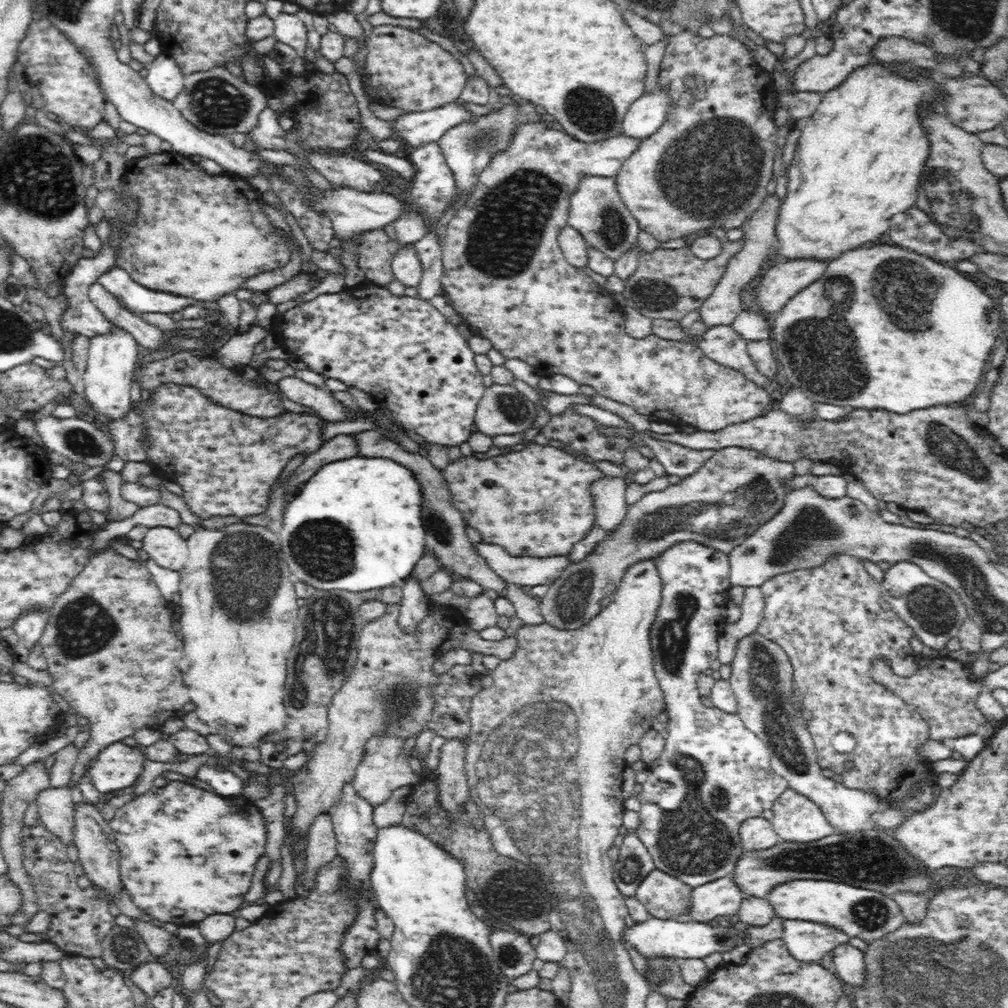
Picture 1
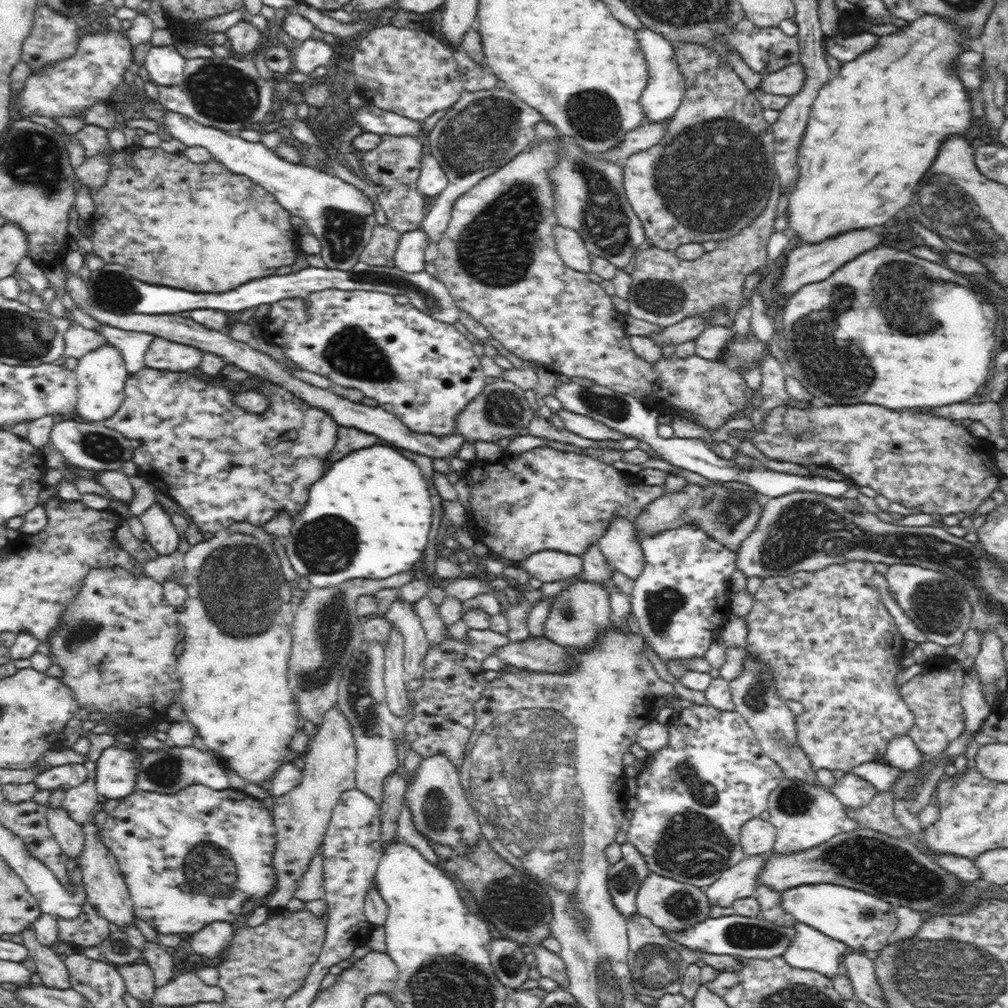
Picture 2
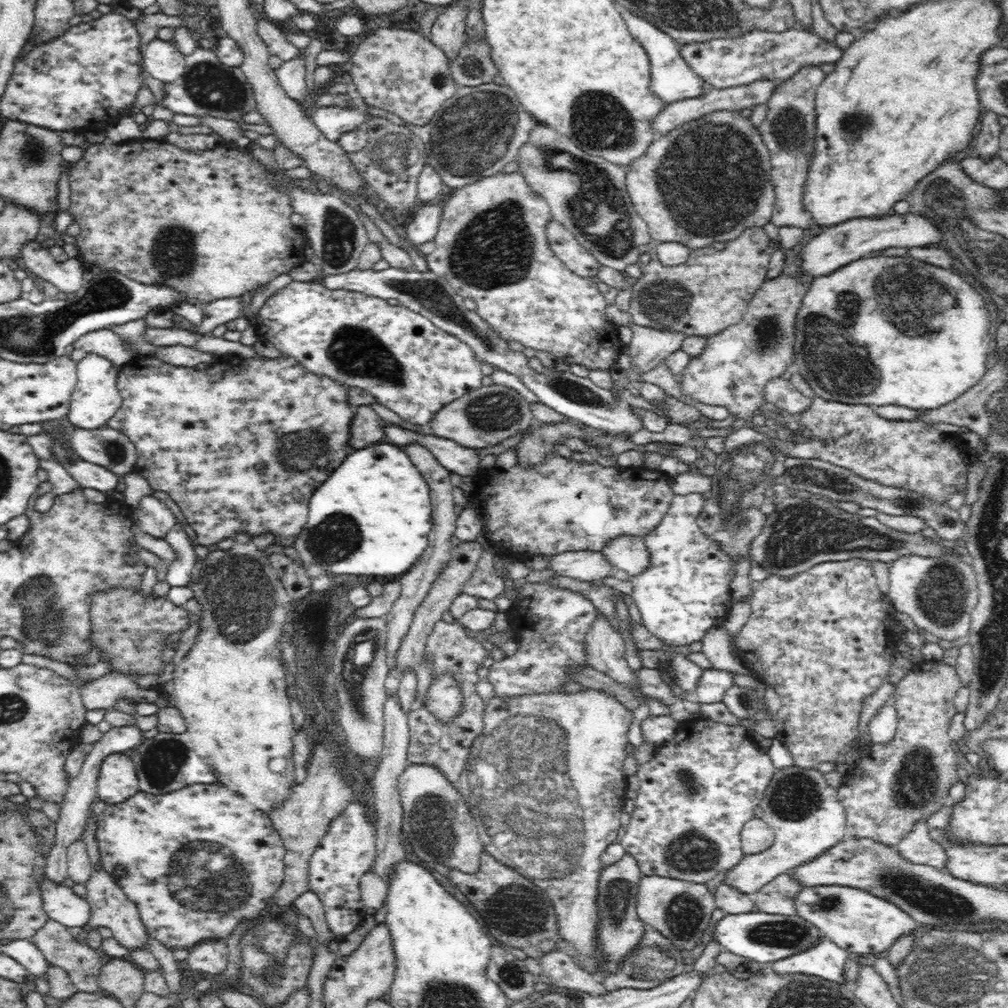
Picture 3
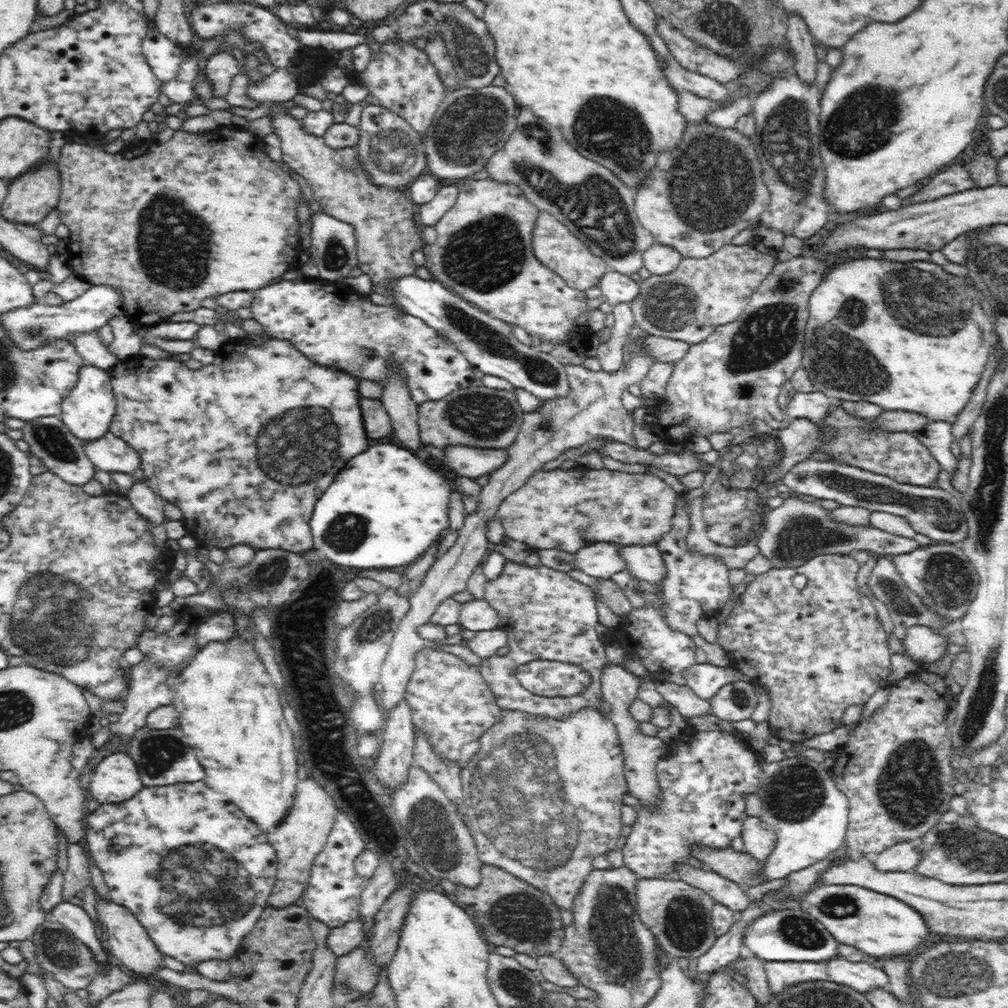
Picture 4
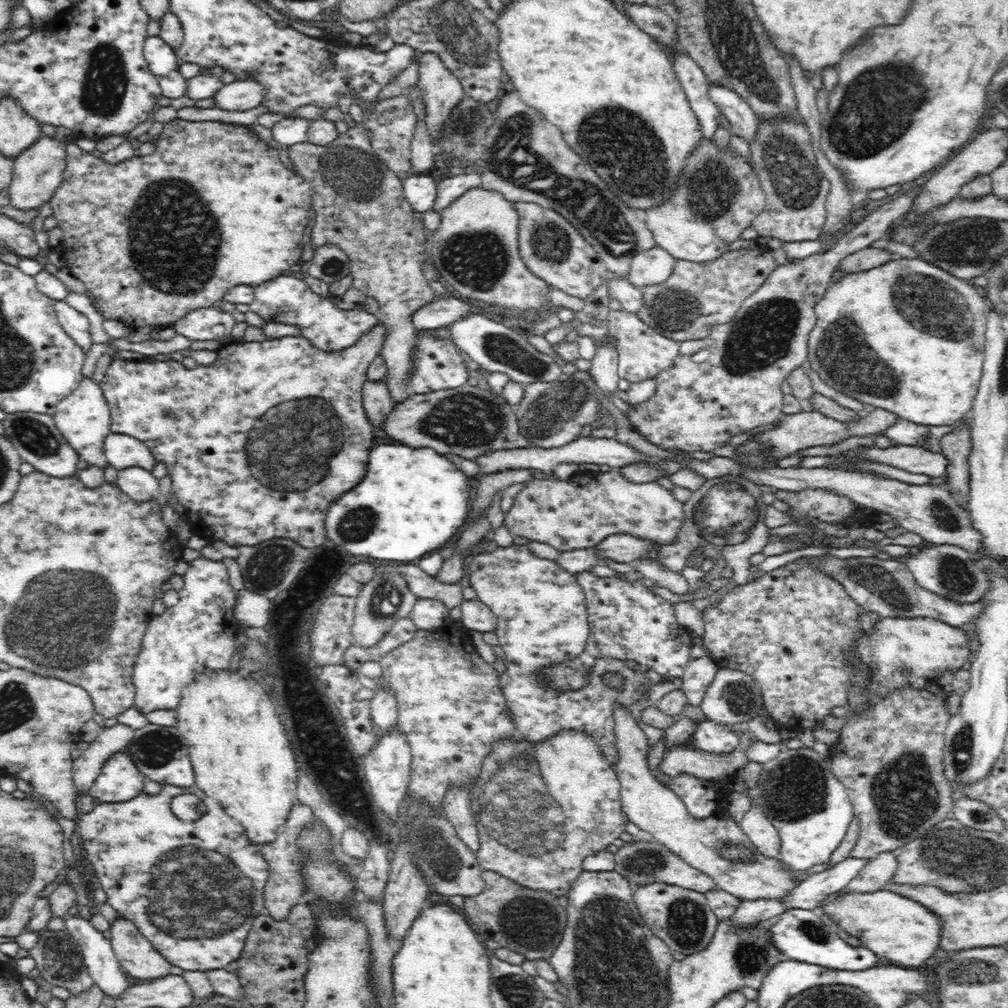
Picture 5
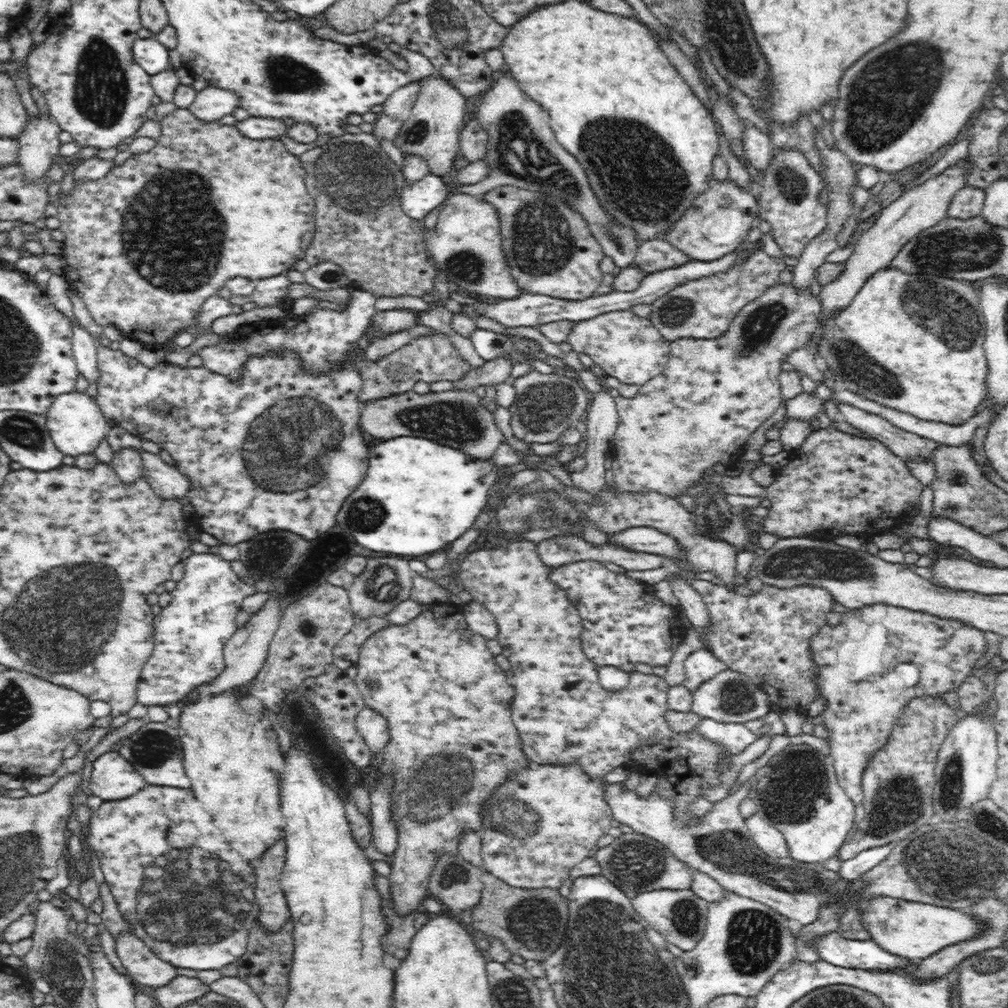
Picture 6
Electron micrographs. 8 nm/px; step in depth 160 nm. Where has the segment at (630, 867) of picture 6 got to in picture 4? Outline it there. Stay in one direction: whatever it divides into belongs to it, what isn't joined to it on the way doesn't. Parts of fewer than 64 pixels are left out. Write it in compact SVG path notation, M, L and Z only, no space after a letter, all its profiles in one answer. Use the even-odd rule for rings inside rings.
M680 863L675 870L678 879L703 890L715 902L731 908L736 914L745 909L751 901L738 884L720 876L717 872L698 869L688 863Z

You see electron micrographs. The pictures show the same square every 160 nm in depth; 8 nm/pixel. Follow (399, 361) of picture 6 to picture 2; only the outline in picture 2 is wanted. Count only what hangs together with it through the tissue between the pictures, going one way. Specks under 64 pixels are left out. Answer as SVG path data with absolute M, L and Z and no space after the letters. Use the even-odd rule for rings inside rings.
M341 426L338 428L337 441L330 454L328 454L328 462L334 462L348 456L355 450L365 449L374 446L380 442L380 437L354 428Z

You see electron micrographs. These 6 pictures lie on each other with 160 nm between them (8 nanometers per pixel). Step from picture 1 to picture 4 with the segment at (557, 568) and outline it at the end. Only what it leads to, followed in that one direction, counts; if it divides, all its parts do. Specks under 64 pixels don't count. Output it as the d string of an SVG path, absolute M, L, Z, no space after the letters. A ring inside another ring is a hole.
M608 542L585 546L575 554L576 567L591 577L608 580L627 566L620 547Z

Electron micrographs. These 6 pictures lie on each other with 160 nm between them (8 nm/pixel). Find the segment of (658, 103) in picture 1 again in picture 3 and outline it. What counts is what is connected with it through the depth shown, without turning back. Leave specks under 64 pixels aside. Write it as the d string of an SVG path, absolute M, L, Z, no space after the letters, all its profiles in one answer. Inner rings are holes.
M622 8L622 18L628 24L630 34L640 42L644 50L646 50L651 68L651 86L650 89L668 105L678 100L686 98L697 98L703 96L707 92L707 85L703 79L692 71L692 68L683 59L681 53L678 52L676 42L669 34L662 32L654 24L649 23L646 19L634 15L632 11Z

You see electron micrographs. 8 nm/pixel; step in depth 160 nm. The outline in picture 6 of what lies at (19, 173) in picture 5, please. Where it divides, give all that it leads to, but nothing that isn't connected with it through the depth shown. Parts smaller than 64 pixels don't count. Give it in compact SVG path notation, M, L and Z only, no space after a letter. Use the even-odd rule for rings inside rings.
M30 116L25 124L19 143L16 163L22 167L26 183L41 181L46 171L54 164L61 148L59 135L61 128L48 116Z

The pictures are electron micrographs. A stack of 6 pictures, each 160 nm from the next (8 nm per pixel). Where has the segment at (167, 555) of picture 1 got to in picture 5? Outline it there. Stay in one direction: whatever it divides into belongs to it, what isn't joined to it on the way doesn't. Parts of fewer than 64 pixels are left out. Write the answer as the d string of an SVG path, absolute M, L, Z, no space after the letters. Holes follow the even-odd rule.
M140 467L117 470L117 485L134 501L156 499L160 495L158 479Z

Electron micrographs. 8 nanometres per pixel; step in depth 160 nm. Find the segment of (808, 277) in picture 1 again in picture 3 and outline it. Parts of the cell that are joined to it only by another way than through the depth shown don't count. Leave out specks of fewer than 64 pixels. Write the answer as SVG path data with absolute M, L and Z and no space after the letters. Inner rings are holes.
M904 214L904 216L886 216L882 218L854 218L842 224L826 227L812 236L802 249L801 267L803 274L810 279L832 274L835 270L870 256L870 252L885 248L916 248L916 246L936 246L942 242L942 231L930 218L922 214Z

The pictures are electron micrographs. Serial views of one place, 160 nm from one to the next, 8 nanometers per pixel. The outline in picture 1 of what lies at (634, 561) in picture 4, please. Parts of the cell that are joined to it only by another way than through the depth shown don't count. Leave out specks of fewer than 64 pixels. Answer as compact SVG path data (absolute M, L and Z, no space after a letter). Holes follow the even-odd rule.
M604 476L590 484L590 493L594 499L595 524L607 532L620 526L626 516L626 481L620 477Z

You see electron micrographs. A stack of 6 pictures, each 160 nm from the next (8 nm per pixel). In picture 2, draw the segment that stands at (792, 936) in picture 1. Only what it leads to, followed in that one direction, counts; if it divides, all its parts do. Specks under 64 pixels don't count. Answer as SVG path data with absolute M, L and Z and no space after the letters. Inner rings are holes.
M796 921L792 927L796 934L782 956L790 966L827 977L841 972L841 959L848 950L847 944L822 934L810 925Z

